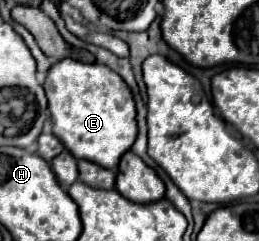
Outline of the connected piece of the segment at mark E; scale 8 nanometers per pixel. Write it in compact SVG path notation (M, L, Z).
M73 59L57 61L45 79L53 133L77 159L99 163L105 169L117 169L121 157L137 139L137 109L127 83L109 67L79 63Z

